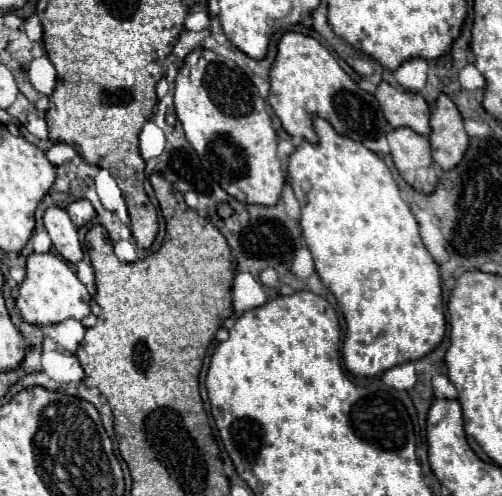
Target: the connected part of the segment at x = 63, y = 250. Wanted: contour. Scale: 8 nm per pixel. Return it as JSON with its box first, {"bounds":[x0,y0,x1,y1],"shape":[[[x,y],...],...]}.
{"bounds":[43,207,83,263],"shape":[[[51,207],[43,215],[45,229],[53,239],[53,249],[67,259],[69,263],[77,263],[83,259],[83,249],[79,243],[79,233],[71,223],[69,215],[61,207]]]}

